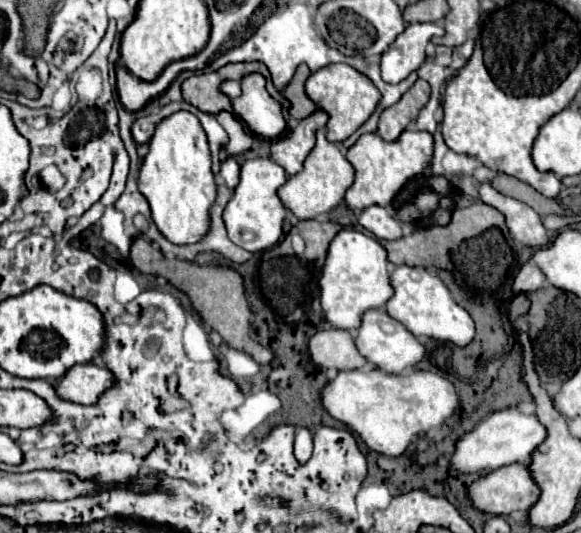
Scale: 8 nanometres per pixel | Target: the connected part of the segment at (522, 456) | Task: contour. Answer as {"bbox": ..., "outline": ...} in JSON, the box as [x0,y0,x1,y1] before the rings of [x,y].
{"bbox":[450,407,546,473],"outline":[[[516,407],[494,411],[484,421],[480,421],[472,431],[464,433],[456,441],[456,449],[450,455],[450,467],[456,469],[458,473],[482,473],[512,463],[528,465],[532,451],[544,439],[546,439],[546,429],[536,419],[536,415],[524,415]]]}

